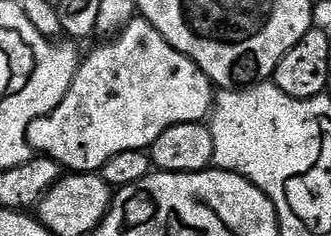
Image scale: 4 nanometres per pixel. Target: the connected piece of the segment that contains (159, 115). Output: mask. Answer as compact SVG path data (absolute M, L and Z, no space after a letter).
M142 20L130 22L123 31L114 35L108 42L111 42L108 46L103 46L100 50L93 51L88 58L86 55L80 61L79 70L75 73L75 79L69 88L69 92L63 98L63 102L57 104L54 112L46 114L43 118L33 120L33 124L29 124L27 129L27 142L30 144L32 151L36 155L53 159L60 168L67 172L89 174L102 171L103 165L109 160L113 160L113 156L130 150L147 150L157 140L157 136L161 136L161 132L165 132L165 128L173 128L173 124L203 122L213 109L213 84L205 76L205 72L201 72L193 60L189 60L181 52L177 52L177 48L169 45L165 40L165 36L161 36L161 32L157 32L157 28L153 28L153 24Z

